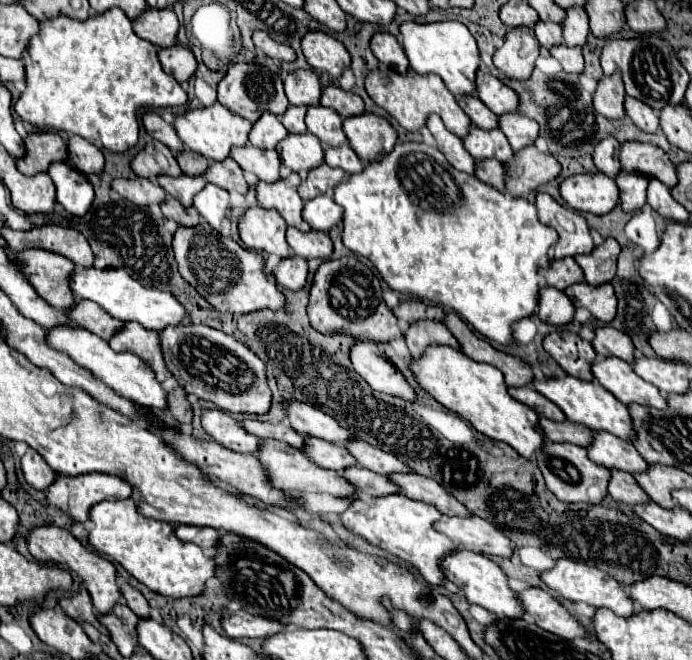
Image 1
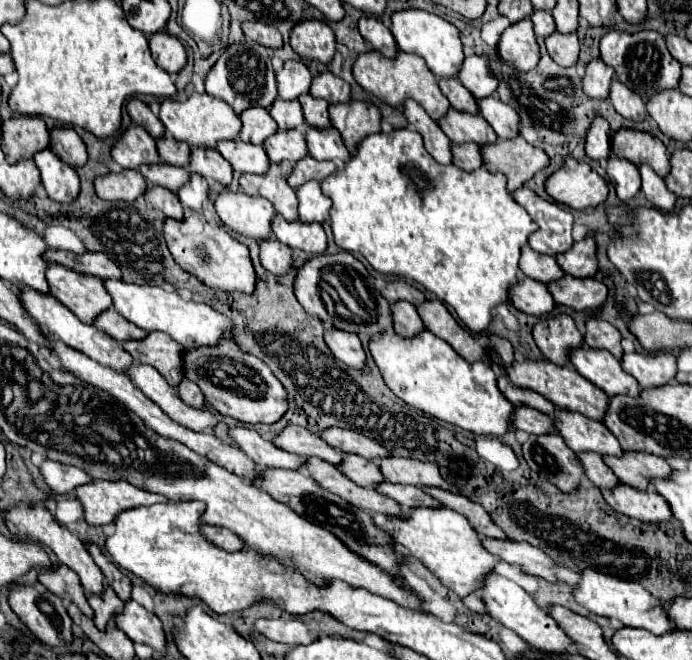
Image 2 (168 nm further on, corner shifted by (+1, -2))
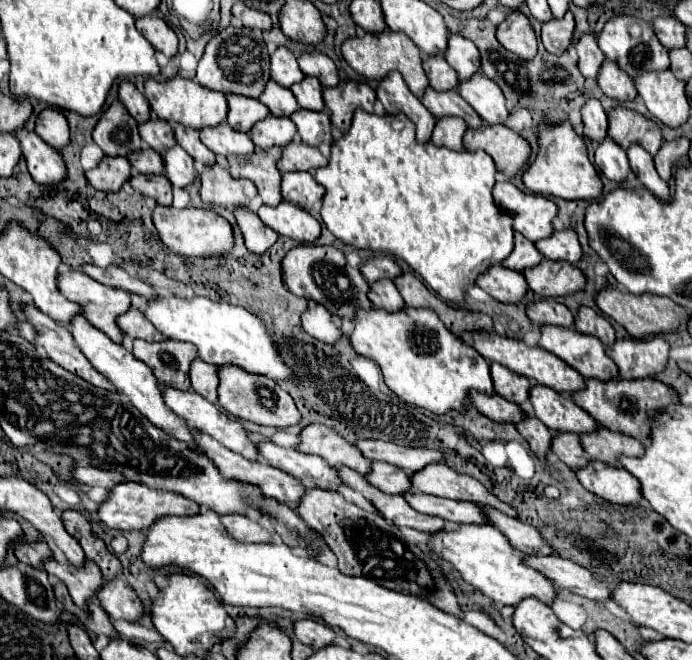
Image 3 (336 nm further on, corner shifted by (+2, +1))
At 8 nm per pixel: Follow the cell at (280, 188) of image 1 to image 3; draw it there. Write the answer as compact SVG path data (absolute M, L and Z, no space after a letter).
M256 148L252 156L228 156L230 174L234 178L252 180L262 202L268 206L276 206L282 202L280 172L276 168L280 154L282 154L280 148L268 148L268 150Z

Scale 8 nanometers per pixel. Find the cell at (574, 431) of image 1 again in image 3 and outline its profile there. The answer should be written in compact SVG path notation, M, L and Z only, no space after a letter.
M472 390L468 400L472 402L472 406L478 408L478 412L482 412L484 416L496 420L496 422L520 422L524 418L524 414L520 412L520 406L504 400L502 396L498 394L482 394L482 392L476 392Z

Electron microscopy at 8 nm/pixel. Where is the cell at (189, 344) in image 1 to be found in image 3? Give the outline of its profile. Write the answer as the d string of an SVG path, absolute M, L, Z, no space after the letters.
M220 366L218 376L220 376L218 404L228 414L232 414L240 420L250 420L250 422L274 426L274 428L288 428L288 426L294 426L300 422L302 416L300 416L294 400L290 398L290 394L286 390L280 388L278 382L258 376L258 374L244 372L242 368L236 368L236 366Z

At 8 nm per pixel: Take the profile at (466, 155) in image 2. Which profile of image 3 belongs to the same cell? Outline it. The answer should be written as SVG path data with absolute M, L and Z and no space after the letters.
M442 116L440 120L436 120L436 128L430 140L436 146L446 146L450 150L462 150L464 130L466 130L464 120L456 116Z

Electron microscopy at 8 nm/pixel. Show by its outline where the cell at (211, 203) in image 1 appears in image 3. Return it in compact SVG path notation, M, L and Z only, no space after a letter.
M178 144L168 148L162 154L162 160L164 160L164 174L170 176L170 182L174 188L184 188L194 182L196 178L194 160L188 156L184 148L180 148Z

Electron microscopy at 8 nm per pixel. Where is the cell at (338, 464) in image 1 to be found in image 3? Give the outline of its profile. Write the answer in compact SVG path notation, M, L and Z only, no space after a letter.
M374 462L372 472L366 478L370 480L372 486L380 488L386 494L402 494L412 490L410 474L386 462Z

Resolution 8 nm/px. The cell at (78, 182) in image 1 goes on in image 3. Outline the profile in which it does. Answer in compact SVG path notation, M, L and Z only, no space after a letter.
M26 128L16 132L22 146L22 156L28 164L28 172L38 184L56 184L66 178L66 164L56 148L46 144L36 132Z

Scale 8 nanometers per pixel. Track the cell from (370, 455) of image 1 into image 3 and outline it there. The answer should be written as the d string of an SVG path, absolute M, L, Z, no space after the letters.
M430 464L424 468L424 472L412 474L412 488L416 492L428 492L440 498L492 506L516 518L516 510L510 504L502 502L498 496L488 492L476 478L468 474L458 474L446 464Z

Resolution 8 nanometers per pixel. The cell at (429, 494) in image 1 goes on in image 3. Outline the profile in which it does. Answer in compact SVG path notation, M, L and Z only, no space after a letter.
M484 508L484 514L492 522L492 526L496 526L510 540L510 544L516 550L524 552L526 556L550 556L550 554L554 554L552 546L530 524L524 524L516 518L510 518L510 516L494 510L494 508Z

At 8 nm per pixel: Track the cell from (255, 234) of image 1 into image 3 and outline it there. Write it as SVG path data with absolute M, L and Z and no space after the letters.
M218 164L200 168L200 198L204 204L220 204L226 208L248 206L256 196L256 188L246 178L232 178Z

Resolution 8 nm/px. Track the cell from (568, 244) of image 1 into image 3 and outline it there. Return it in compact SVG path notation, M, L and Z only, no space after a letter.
M510 182L496 184L492 196L500 210L512 214L514 230L522 232L528 240L536 242L554 232L552 218L558 214L558 208L550 198L522 192Z

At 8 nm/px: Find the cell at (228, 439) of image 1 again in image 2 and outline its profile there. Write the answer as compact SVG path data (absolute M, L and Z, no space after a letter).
M229 427L229 437L257 463L261 469L273 469L273 467L283 467L283 469L301 469L305 463L305 457L287 453L273 443L265 441L255 429L249 427Z

